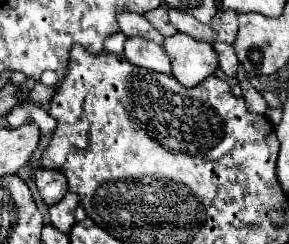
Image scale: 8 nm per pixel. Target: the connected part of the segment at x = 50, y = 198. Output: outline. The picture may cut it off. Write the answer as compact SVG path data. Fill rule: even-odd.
M40 168L36 172L36 188L38 188L42 200L46 202L46 206L52 206L52 204L60 202L68 194L66 176L58 170Z

